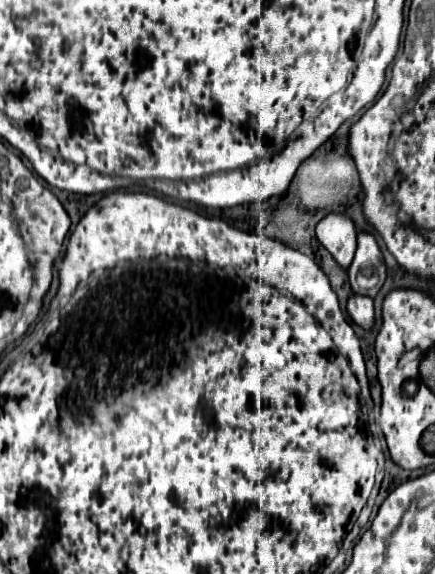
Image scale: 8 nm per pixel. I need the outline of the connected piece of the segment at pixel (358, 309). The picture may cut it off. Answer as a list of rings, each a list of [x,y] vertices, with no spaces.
[[[352,293],[348,297],[346,309],[348,309],[348,315],[352,317],[354,323],[362,325],[364,329],[370,329],[372,327],[372,323],[374,323],[374,303],[372,303],[370,297]]]

